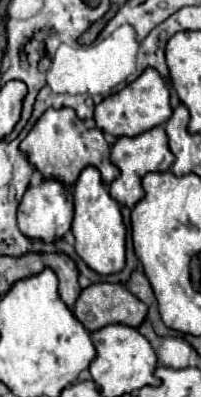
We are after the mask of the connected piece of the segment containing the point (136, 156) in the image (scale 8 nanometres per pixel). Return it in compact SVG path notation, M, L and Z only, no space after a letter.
M154 127L136 137L118 137L112 147L112 161L120 169L120 177L110 183L110 195L126 207L134 207L142 197L142 177L150 171L168 171L174 163L174 153L168 147L168 135L164 127Z

